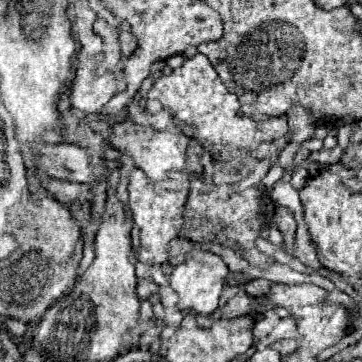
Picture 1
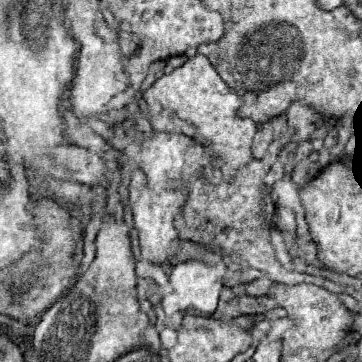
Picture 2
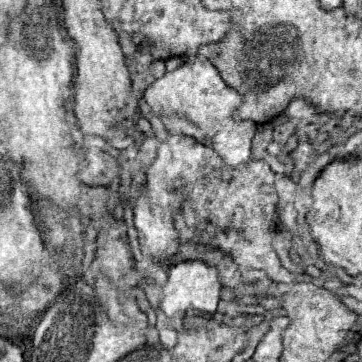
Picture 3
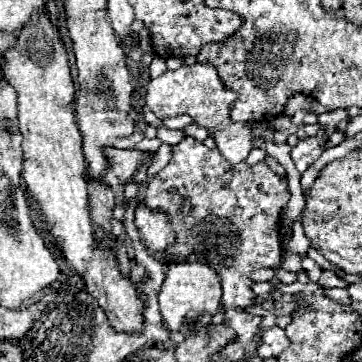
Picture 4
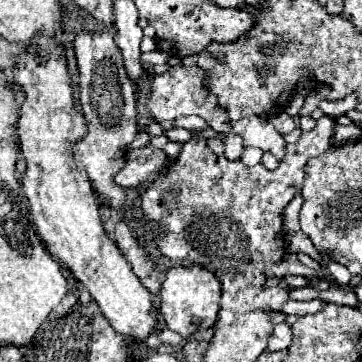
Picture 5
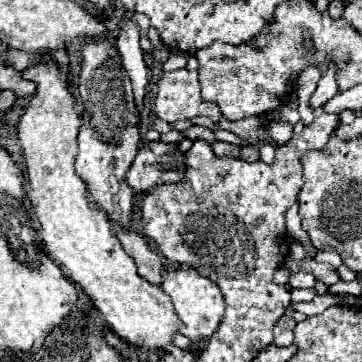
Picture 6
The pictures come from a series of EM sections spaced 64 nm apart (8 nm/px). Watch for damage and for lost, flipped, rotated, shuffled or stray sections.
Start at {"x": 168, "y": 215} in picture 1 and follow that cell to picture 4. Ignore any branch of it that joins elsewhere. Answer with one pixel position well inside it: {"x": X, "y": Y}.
{"x": 155, "y": 229}

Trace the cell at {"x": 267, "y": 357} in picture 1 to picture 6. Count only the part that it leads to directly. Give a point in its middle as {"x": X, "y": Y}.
{"x": 284, "y": 328}

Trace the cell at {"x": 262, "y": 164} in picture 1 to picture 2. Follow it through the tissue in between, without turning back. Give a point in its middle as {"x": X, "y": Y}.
{"x": 273, "y": 151}

